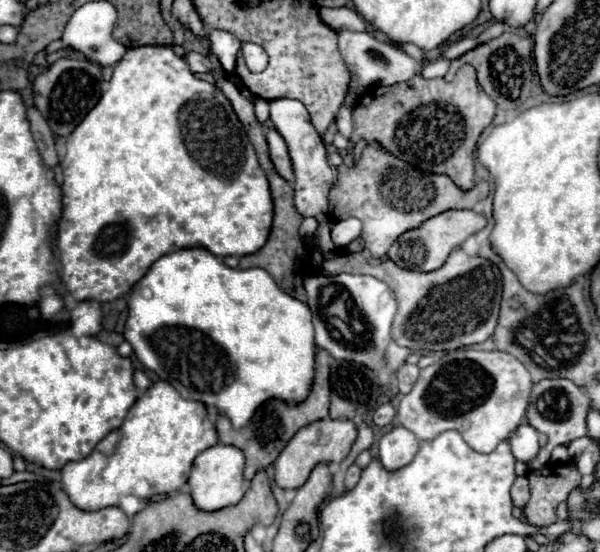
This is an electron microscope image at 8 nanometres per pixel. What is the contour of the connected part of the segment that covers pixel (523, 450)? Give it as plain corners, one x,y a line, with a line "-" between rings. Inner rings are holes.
530,424
518,426
518,430
510,436
508,442
512,446
512,454
516,456
516,460
522,460
522,462
530,462
540,450
538,432

